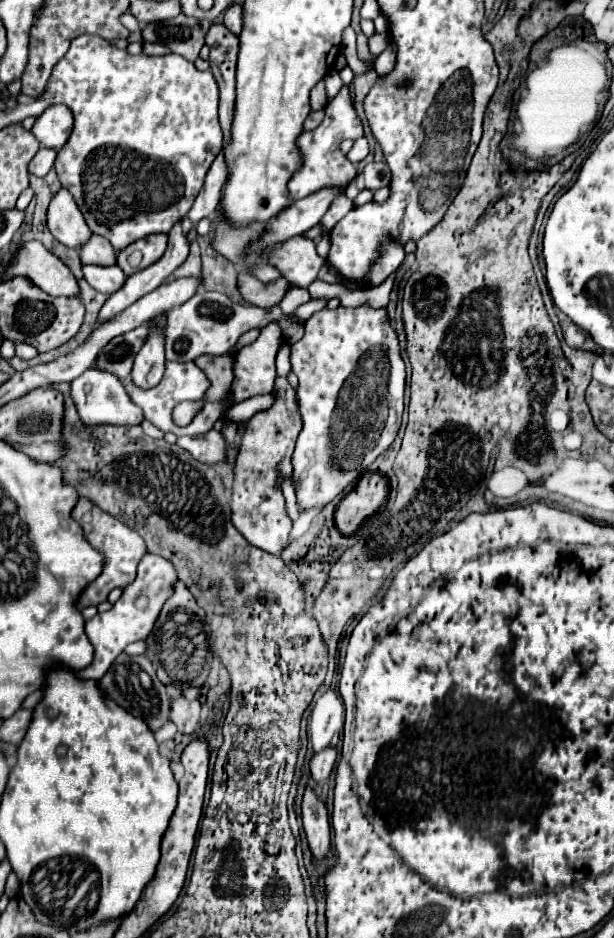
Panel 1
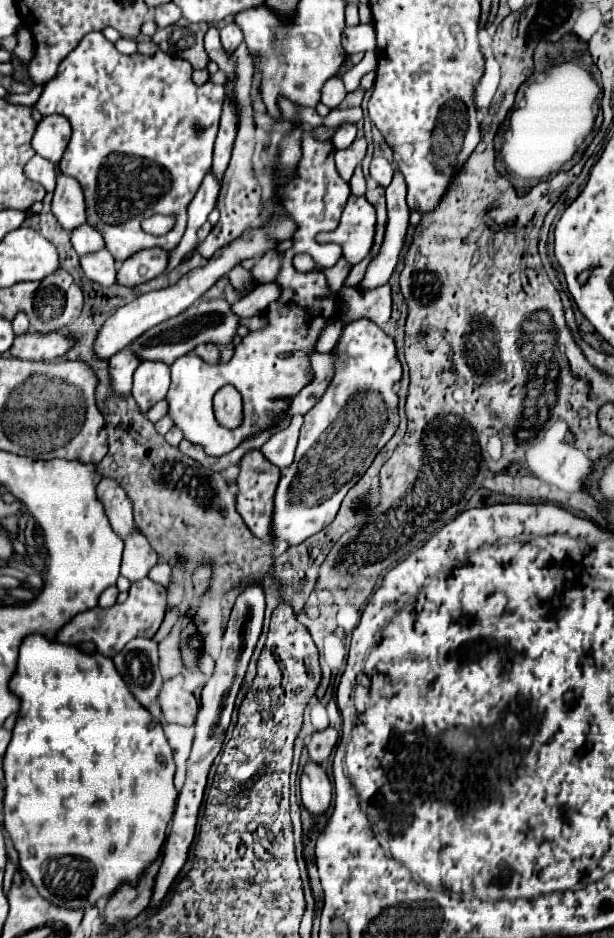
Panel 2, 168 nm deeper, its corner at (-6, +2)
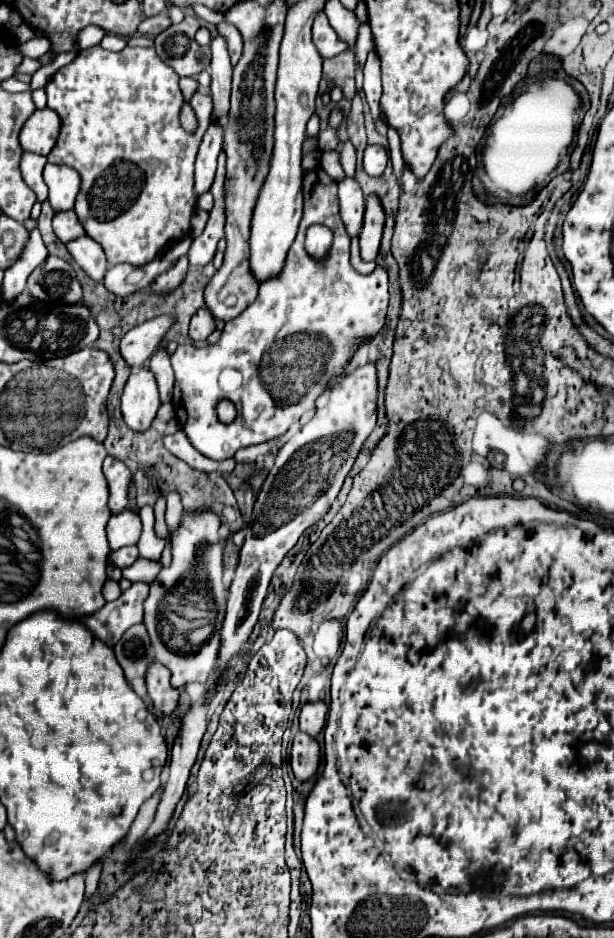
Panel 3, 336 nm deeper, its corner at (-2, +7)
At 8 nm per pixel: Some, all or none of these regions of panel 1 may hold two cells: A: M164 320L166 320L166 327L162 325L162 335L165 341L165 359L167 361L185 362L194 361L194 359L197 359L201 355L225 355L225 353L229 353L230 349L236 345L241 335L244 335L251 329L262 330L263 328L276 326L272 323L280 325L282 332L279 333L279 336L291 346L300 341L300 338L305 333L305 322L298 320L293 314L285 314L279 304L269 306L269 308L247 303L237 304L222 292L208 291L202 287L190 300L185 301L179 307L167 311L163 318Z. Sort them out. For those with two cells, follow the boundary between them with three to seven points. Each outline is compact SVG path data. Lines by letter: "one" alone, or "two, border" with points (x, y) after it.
A: one

